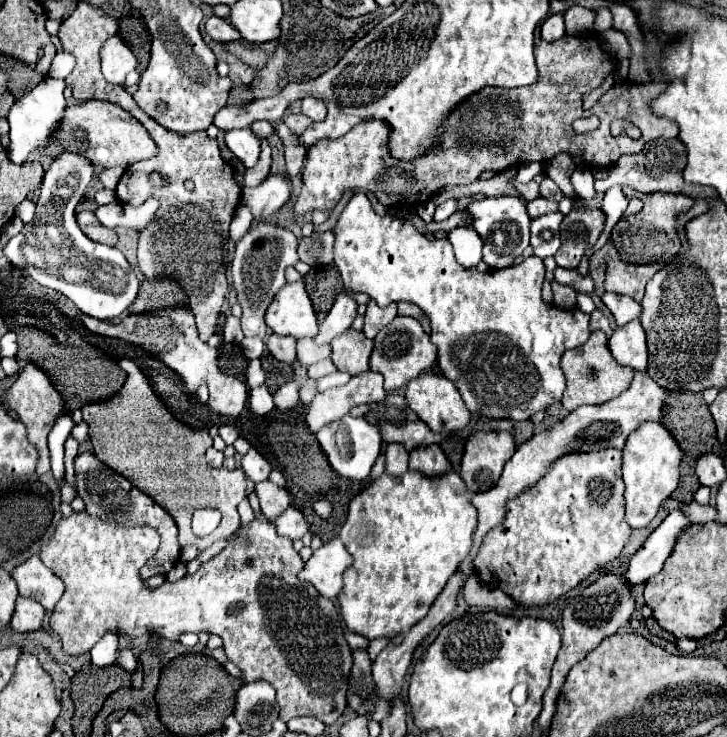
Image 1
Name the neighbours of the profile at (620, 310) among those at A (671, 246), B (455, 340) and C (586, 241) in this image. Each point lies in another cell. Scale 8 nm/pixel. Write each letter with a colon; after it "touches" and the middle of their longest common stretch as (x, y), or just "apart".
A: apart
B: apart
C: apart

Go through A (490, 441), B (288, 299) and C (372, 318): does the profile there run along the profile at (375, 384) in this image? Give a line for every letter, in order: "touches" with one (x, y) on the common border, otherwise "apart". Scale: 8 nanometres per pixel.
A: apart
B: apart
C: apart

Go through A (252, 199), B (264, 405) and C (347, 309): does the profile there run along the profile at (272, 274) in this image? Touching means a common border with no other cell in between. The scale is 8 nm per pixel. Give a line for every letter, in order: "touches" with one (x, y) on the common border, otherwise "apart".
A: touches (263, 219)
B: apart
C: apart

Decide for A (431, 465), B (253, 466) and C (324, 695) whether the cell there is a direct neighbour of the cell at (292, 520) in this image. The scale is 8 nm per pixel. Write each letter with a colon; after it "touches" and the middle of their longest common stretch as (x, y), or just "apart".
A: apart
B: apart
C: touches (281, 535)

